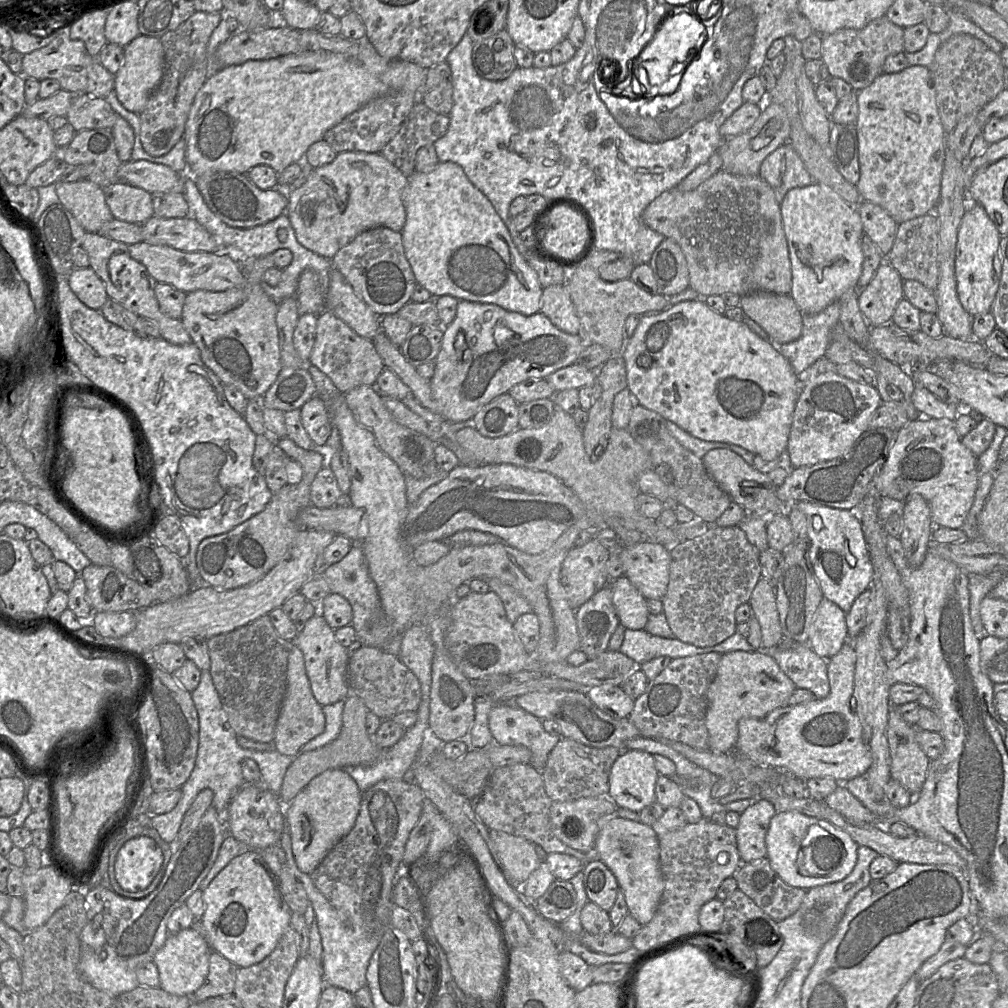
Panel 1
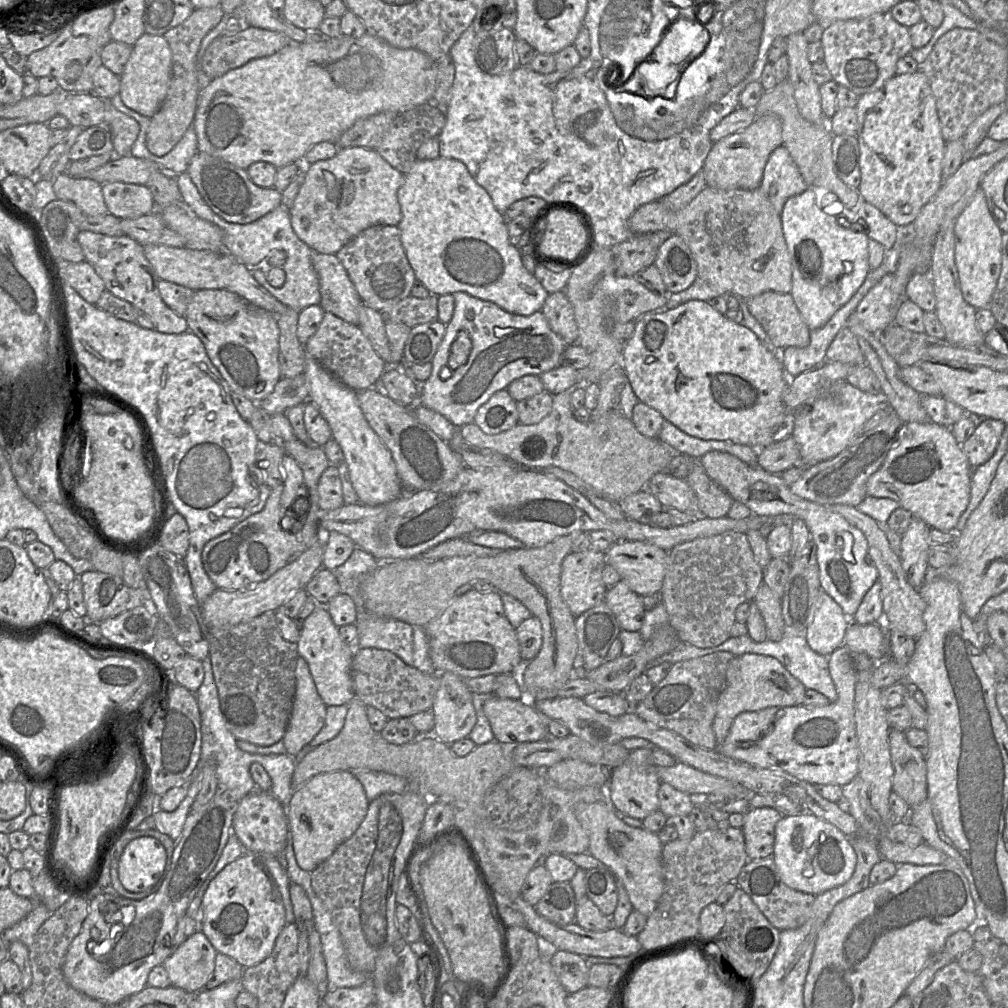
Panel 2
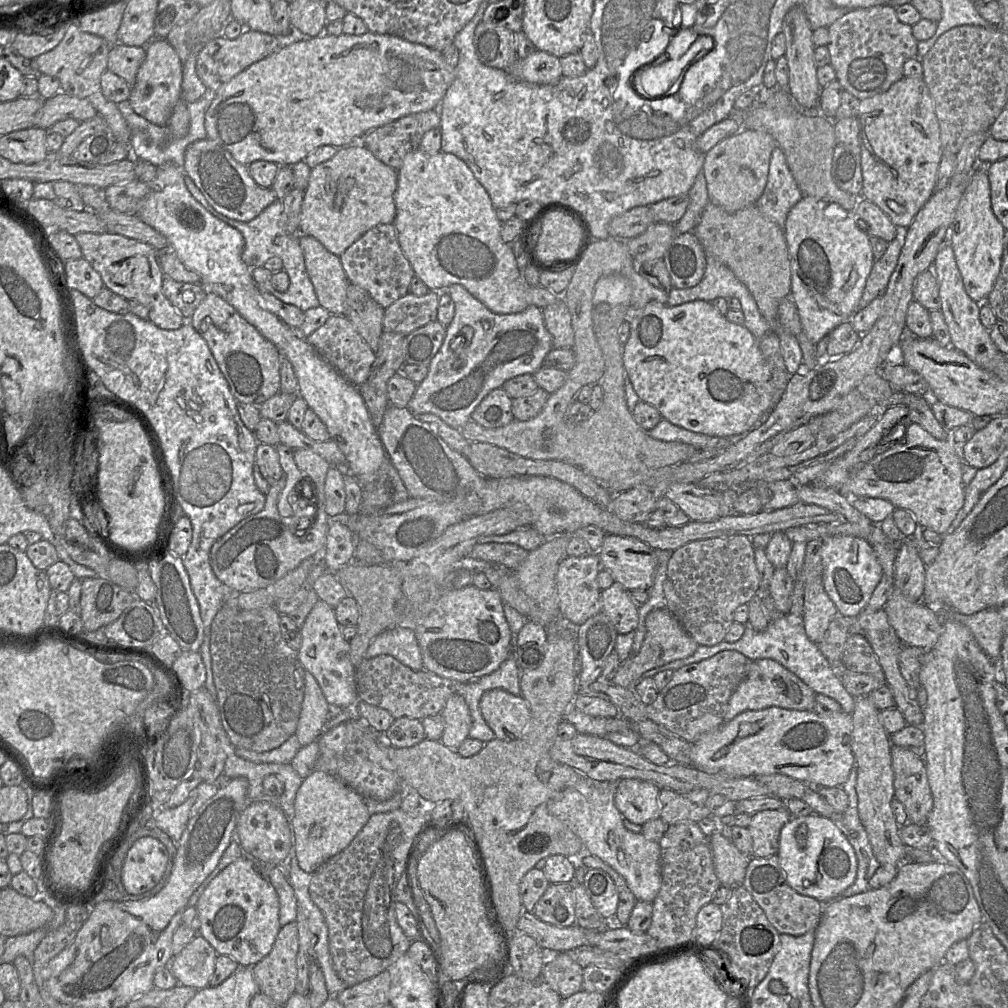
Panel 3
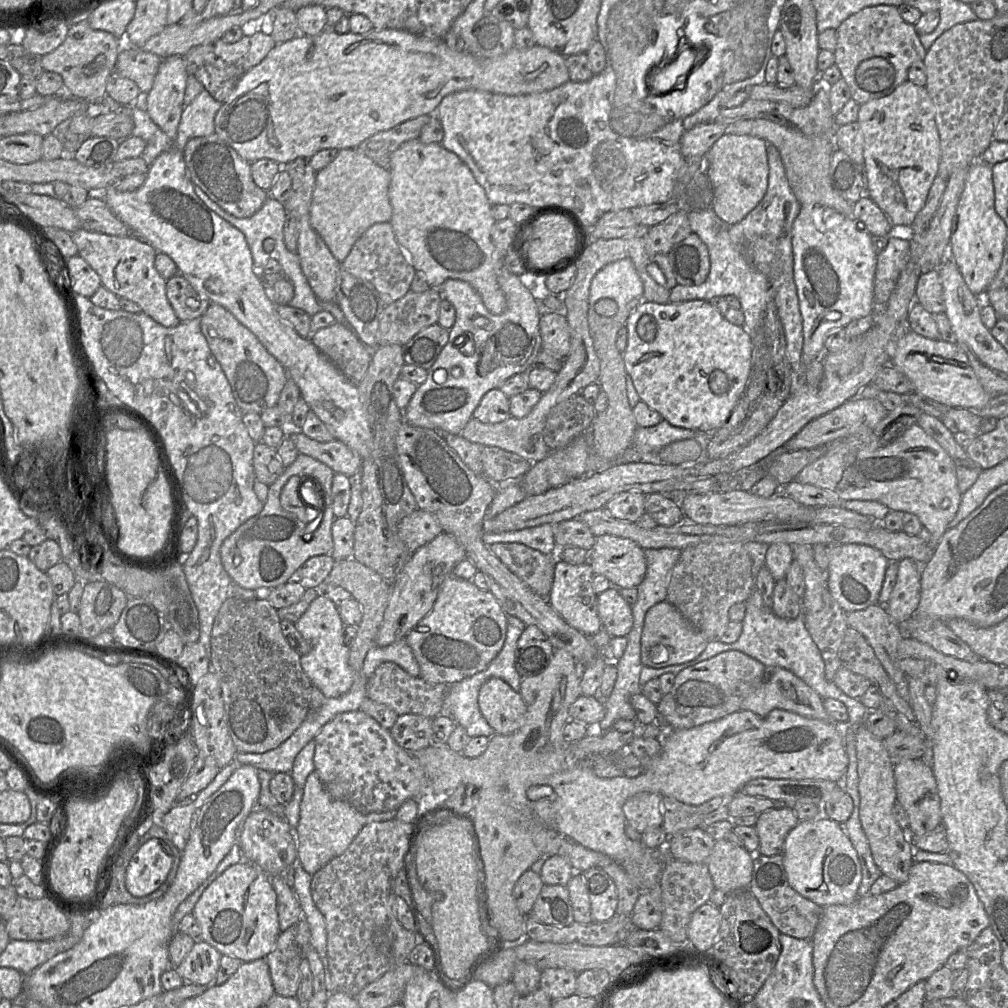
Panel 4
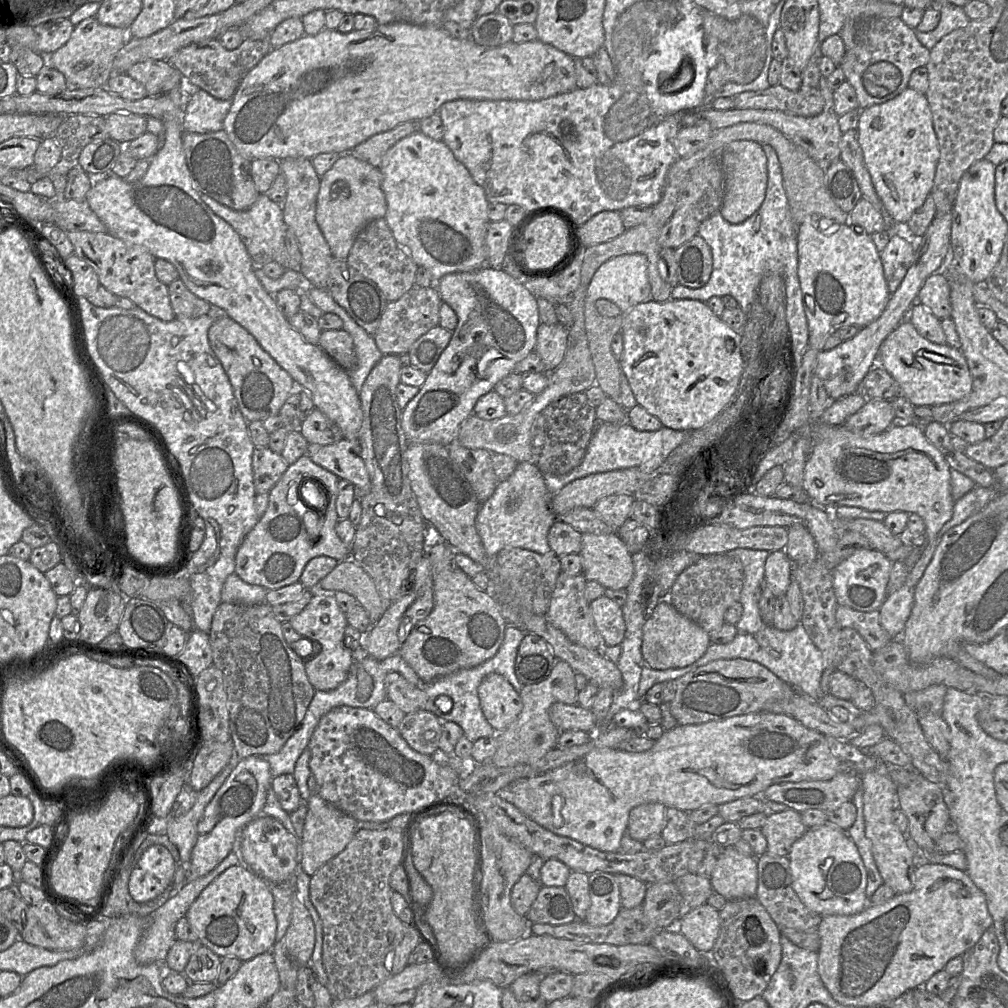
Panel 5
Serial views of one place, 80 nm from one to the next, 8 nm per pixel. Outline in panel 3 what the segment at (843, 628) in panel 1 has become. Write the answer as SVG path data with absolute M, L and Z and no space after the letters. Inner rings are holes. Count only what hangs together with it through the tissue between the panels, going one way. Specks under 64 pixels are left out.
M822 575L809 582L805 588L803 625L808 638L818 644L838 613L838 609L825 591Z

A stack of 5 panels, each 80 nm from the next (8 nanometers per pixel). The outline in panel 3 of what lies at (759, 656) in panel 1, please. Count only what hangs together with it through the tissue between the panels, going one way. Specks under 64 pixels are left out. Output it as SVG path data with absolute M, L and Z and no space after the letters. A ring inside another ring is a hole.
M772 659L752 660L746 678L731 695L724 713L724 722L744 711L780 707L798 711L813 711L815 692L794 673Z

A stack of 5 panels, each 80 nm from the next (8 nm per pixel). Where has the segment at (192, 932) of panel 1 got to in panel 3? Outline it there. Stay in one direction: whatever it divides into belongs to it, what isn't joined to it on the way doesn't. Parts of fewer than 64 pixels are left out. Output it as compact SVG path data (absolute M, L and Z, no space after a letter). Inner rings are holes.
M198 933L178 955L173 956L169 969L180 985L203 989L209 986L217 955L210 943Z

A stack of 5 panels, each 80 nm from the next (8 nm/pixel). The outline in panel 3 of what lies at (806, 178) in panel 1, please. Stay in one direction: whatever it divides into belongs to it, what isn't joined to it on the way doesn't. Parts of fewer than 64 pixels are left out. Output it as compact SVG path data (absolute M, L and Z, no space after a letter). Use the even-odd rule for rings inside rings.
M777 146L771 155L767 184L756 206L767 219L785 231L789 211L802 198L785 154Z

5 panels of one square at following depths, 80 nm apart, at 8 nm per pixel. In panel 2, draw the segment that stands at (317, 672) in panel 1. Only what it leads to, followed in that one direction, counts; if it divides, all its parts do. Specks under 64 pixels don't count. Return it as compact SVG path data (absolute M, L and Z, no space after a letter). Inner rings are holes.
M318 606L306 618L297 642L298 655L305 659L317 692L325 705L348 705L354 698L351 664L354 647L340 637L339 628L333 623L326 606Z

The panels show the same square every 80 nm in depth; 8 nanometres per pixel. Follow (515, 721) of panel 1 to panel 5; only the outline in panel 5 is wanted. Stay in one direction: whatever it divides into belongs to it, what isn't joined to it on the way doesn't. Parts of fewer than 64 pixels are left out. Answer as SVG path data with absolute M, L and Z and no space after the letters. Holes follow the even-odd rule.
M497 673L483 678L478 687L478 697L486 720L497 733L514 722L523 708L520 693Z

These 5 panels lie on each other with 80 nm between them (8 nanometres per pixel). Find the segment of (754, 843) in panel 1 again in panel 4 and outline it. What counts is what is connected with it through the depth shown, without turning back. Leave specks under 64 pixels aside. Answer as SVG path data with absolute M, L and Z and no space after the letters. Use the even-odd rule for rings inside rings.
M772 808L758 815L754 828L759 838L757 853L782 855L787 834L799 823L793 808Z

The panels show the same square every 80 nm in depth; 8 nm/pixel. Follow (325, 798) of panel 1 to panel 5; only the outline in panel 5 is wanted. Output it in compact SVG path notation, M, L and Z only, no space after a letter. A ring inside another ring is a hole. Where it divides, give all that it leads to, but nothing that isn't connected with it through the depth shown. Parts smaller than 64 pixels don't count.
M312 774L308 778L308 787L311 795L307 800L308 810L300 840L300 869L312 877L319 868L346 848L358 831L358 822L321 798L316 792L316 781Z

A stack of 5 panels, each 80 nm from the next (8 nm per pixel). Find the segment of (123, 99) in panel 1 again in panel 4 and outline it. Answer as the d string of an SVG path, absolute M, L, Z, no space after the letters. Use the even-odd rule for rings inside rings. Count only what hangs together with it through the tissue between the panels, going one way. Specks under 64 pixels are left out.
M184 56L162 59L151 90L142 97L145 111L173 142L185 108L187 78Z

